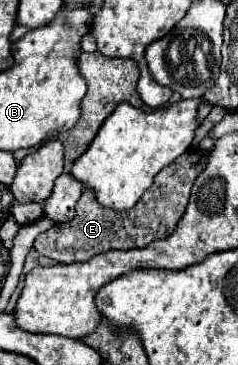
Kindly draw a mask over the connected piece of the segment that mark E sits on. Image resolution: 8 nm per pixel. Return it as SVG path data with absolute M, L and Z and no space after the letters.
M190 150L182 154L154 178L154 184L144 192L142 200L138 200L136 206L126 212L116 212L100 206L94 192L90 188L84 188L82 198L76 204L76 216L70 222L64 222L62 226L46 234L40 234L34 242L34 248L42 256L52 258L58 264L74 264L74 262L88 262L92 256L112 248L118 250L144 248L154 240L166 238L182 218L190 198L192 184L196 176L204 170L204 164L206 156L200 150Z

